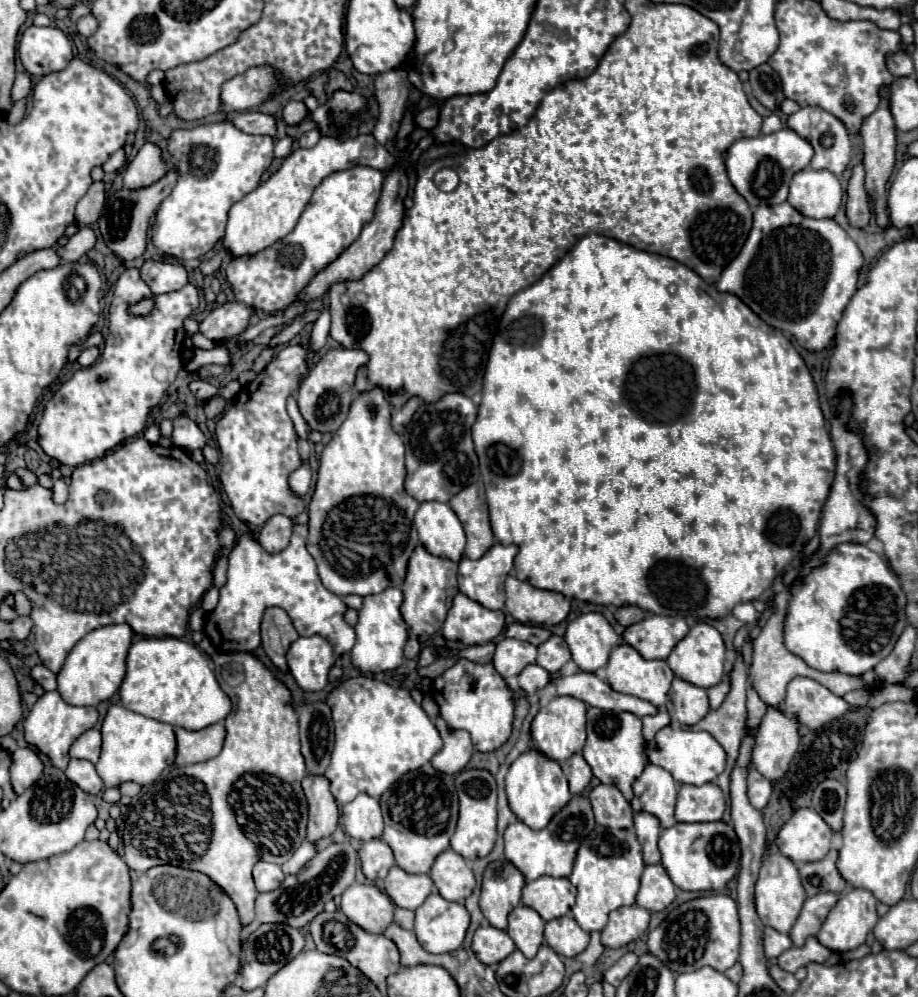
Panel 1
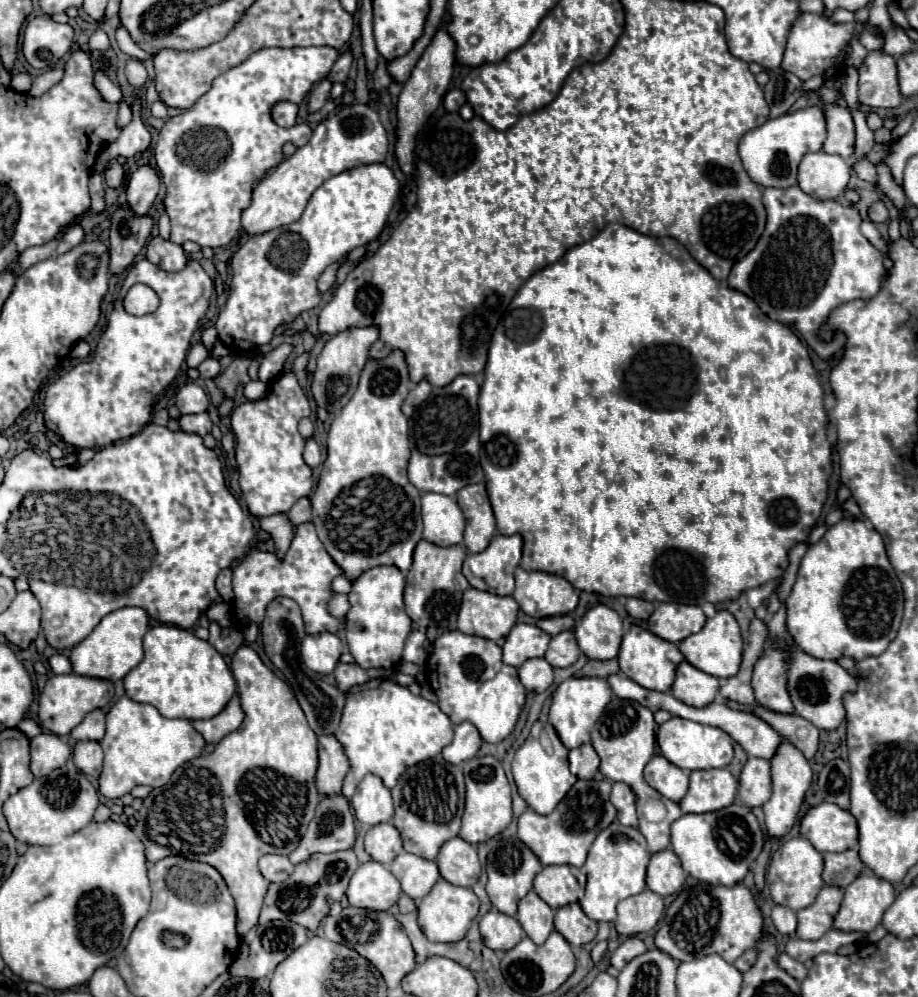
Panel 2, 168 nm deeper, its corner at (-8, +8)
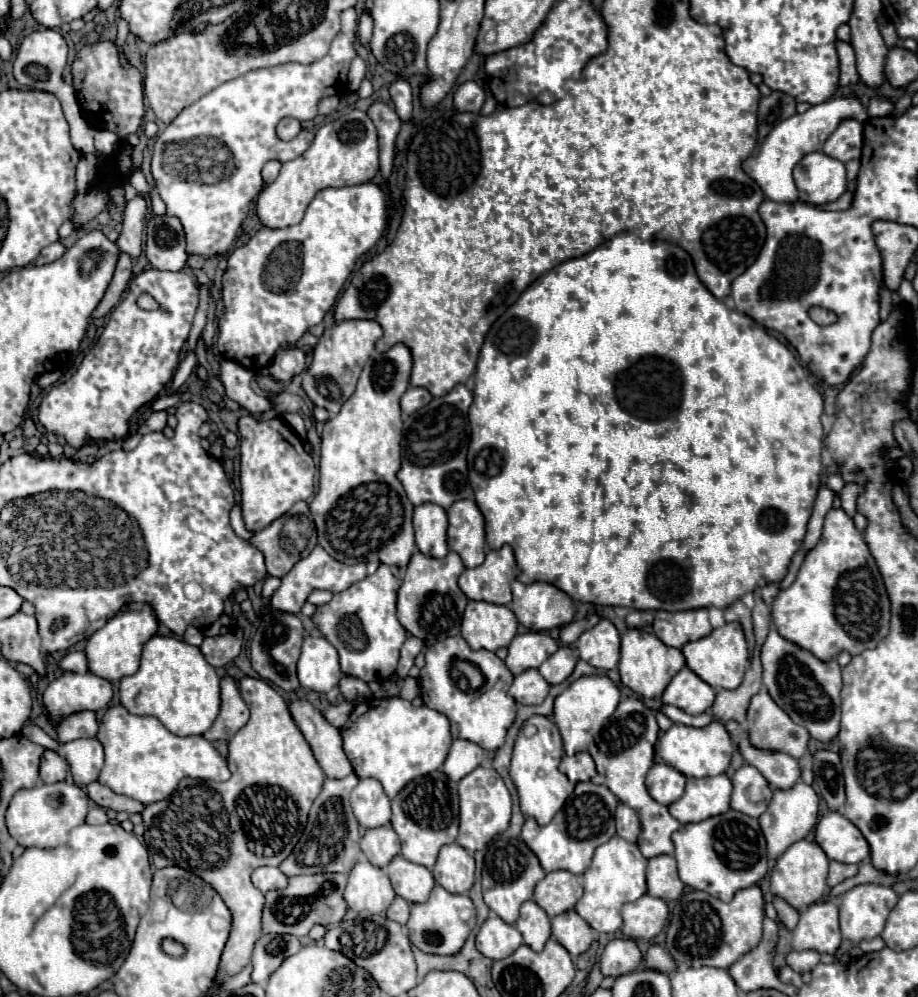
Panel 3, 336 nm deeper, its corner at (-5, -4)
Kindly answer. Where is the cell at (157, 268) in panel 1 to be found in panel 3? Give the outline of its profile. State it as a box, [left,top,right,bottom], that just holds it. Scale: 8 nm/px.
[145,214,187,270]

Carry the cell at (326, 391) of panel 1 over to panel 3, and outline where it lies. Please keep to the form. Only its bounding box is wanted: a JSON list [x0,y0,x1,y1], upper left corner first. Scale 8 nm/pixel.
[301,320,381,414]

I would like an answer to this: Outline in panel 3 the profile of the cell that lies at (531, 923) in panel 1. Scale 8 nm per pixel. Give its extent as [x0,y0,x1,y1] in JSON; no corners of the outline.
[515,900,551,952]

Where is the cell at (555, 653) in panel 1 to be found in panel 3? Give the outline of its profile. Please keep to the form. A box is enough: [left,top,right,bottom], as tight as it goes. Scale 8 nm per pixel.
[539,646,577,684]

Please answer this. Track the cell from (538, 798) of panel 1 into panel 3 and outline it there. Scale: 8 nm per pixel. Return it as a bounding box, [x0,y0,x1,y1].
[509,714,575,826]

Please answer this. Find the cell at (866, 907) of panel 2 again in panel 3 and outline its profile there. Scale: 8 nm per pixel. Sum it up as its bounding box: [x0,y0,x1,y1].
[839,884,899,944]

